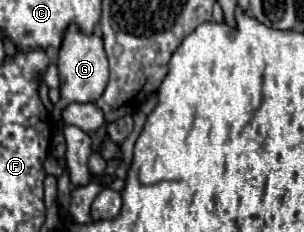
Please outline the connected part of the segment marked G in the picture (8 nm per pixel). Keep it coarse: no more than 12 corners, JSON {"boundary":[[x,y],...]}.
{"boundary":[[70,26],[60,102],[96,102],[108,82],[102,38]]}

